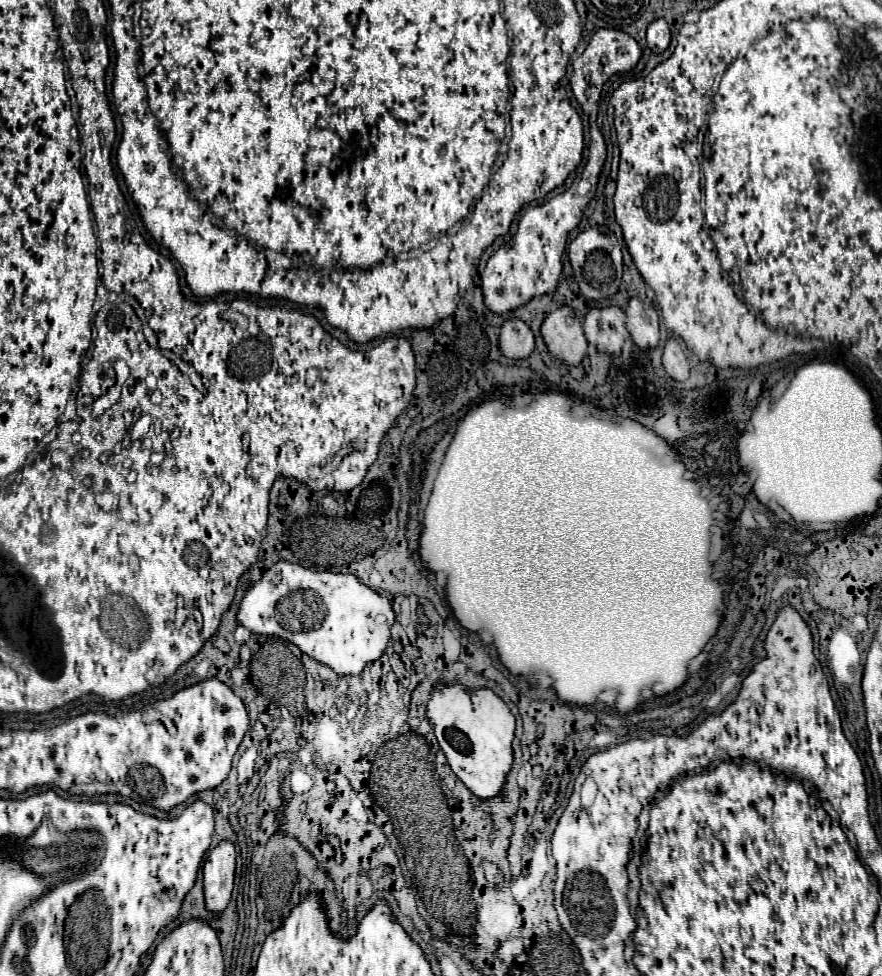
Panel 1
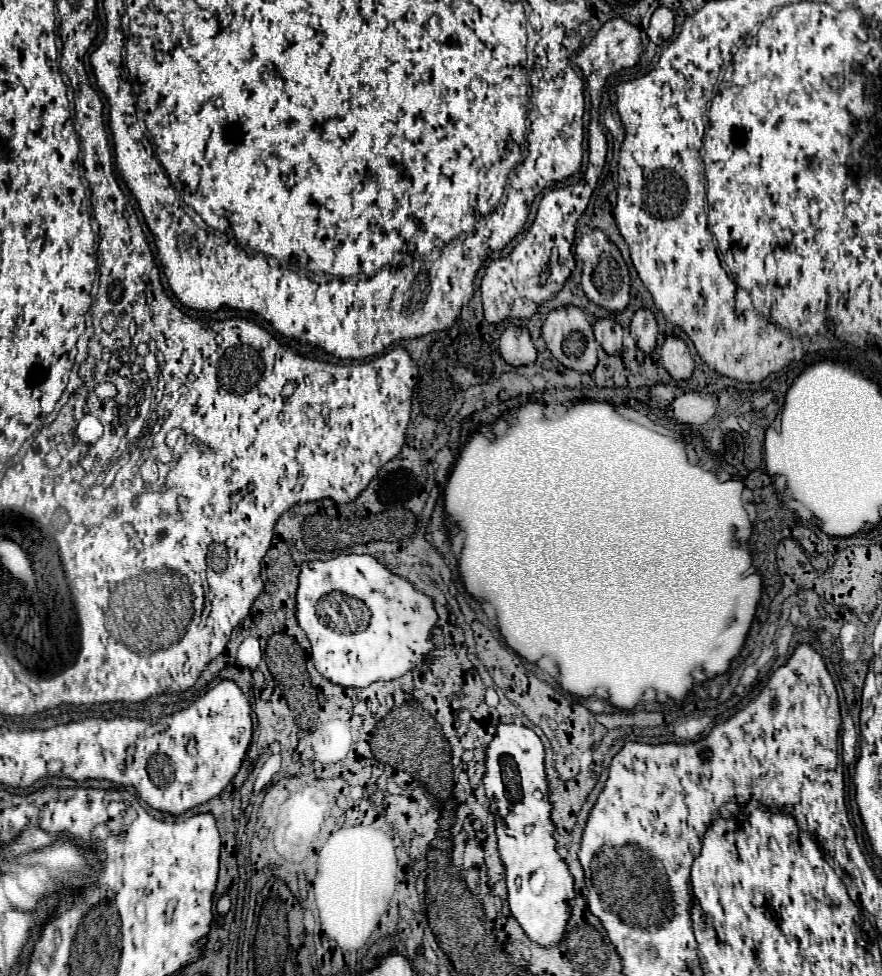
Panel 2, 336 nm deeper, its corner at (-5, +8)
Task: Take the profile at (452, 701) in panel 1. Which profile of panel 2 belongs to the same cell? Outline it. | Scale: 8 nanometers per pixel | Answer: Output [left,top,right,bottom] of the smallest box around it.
[484,724,574,946]

